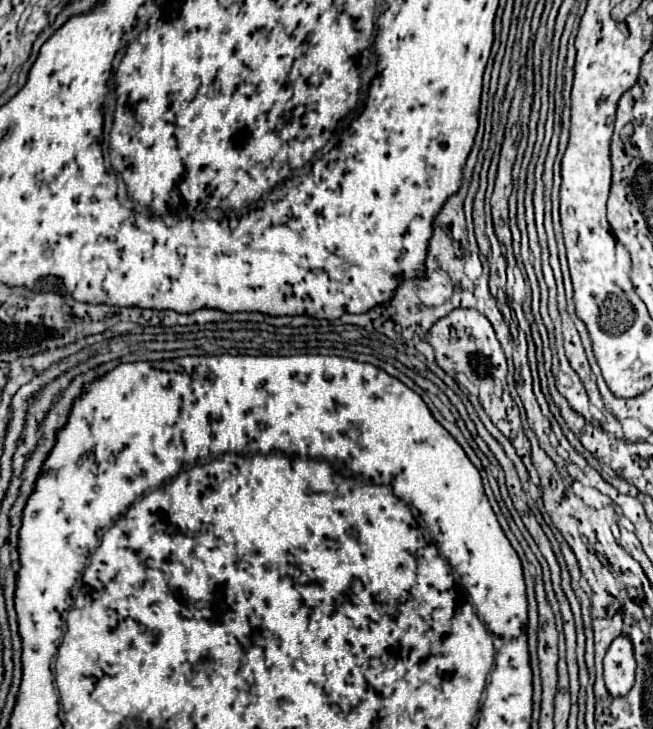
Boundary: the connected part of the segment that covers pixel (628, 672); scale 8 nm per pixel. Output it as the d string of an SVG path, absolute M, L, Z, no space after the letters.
M619 635L605 655L605 685L613 697L629 693L635 681L635 659L633 643L627 635Z

